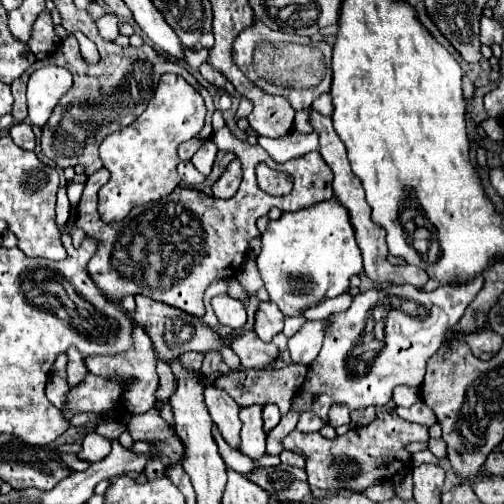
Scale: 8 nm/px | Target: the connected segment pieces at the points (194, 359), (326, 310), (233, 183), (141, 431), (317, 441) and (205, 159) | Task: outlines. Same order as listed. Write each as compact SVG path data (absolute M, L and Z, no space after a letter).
M184 353L180 357L180 363L184 367L188 367L188 369L200 369L202 367L202 359L204 359L202 353Z
M344 293L336 299L328 299L328 301L322 301L320 305L312 305L310 313L306 313L306 319L320 319L320 317L328 317L330 313L342 313L350 305L352 305L352 297Z
M234 159L234 161L230 161L230 165L226 167L226 171L220 175L220 179L212 185L214 197L230 199L230 197L238 191L240 181L242 181L242 167L240 167L240 159Z
M156 409L134 415L128 423L128 431L134 441L152 443L150 451L154 453L154 457L146 465L148 479L164 475L166 465L178 463L184 455L184 445L180 443L176 433L166 425L166 421L158 417Z
M378 409L376 419L370 425L350 429L346 435L336 437L334 441L324 439L320 433L292 431L290 435L286 435L282 439L282 445L284 445L284 449L290 449L290 451L294 451L294 453L298 453L298 455L302 455L306 459L306 473L308 473L308 483L310 485L320 487L320 489L332 489L332 491L362 491L362 489L374 485L374 481L392 479L402 469L410 467L412 457L404 447L406 447L406 443L422 441L422 435L428 435L428 427L404 421L402 417L398 417L398 413L394 409Z
M208 139L208 141L204 141L204 145L194 153L194 157L192 157L190 161L194 163L194 167L196 167L202 175L208 175L210 169L212 169L212 163L214 163L214 159L216 159L216 153L218 153L216 145Z

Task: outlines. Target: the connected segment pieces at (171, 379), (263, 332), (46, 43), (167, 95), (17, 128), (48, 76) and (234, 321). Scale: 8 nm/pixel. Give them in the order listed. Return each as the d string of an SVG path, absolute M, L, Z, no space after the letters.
M158 361L156 370L159 377L158 389L156 389L156 397L158 399L168 399L174 391L176 391L176 375L172 375L172 369L168 363Z
M272 301L268 303L260 303L256 309L256 331L258 337L262 341L272 341L272 337L276 333L280 333L284 329L284 315L280 313L280 309L276 309L276 305L272 305Z
M44 11L38 15L34 29L32 29L32 37L28 39L28 47L32 53L52 53L58 47L60 39L54 33L54 25L52 25L52 17L50 11Z
M166 73L160 77L156 93L146 111L128 127L110 133L98 147L104 167L110 171L110 181L100 189L98 211L106 223L122 221L134 207L158 201L180 185L176 173L178 145L200 133L204 125L204 99L180 75Z
M28 123L12 125L10 127L10 137L20 149L34 151L34 147L36 147L36 137L34 137L34 131L32 131L32 127Z
M42 67L28 81L28 119L36 127L44 127L58 99L72 85L72 75L64 67Z
M216 295L212 299L212 307L214 307L216 315L218 315L218 321L222 325L228 325L228 327L234 327L234 329L242 327L246 323L246 319L248 319L244 305L240 301L232 299L230 295Z

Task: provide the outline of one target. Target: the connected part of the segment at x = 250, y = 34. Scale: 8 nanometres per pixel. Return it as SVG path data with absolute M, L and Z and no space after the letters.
M254 23L252 27L244 29L236 41L234 41L234 51L232 51L232 57L234 57L234 63L244 71L248 73L248 65L252 65L252 49L256 49L256 41L260 41L258 37L258 25Z

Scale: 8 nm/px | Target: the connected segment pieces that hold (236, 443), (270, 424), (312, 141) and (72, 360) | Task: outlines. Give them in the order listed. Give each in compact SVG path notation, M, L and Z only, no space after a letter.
M210 385L204 391L204 399L212 415L212 421L218 425L218 431L224 437L224 441L232 449L240 449L240 405L232 397L228 397L226 391L216 389L214 385Z
M264 405L262 417L264 417L264 431L268 433L268 431L272 431L272 429L278 425L278 421L280 421L280 411L278 411L276 405Z
M292 131L292 133L288 133L288 137L280 137L280 139L258 137L258 143L262 149L268 149L268 153L272 153L272 159L276 163L284 163L288 159L294 159L294 157L300 157L308 151L318 149L316 133L304 135L298 131Z
M72 347L68 349L68 385L70 387L78 387L84 377L88 375L88 369L84 365L84 357L80 353L76 353Z

